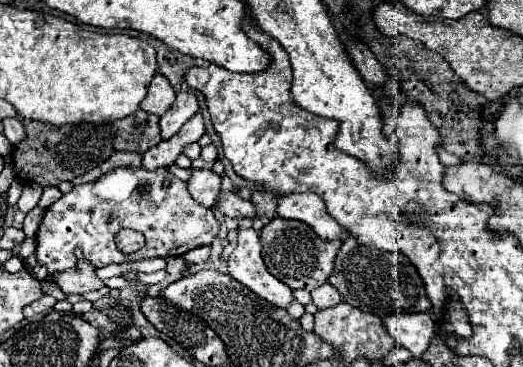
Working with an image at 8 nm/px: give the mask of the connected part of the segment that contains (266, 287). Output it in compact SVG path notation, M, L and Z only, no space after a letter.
M238 227L238 247L228 257L230 275L272 305L288 307L294 299L292 289L268 273L260 249L260 237L252 227Z

